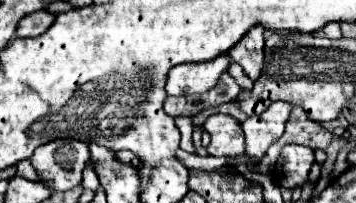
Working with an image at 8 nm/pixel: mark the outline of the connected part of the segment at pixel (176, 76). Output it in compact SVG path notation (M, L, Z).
M218 56L216 60L208 62L190 62L190 64L178 64L170 70L166 92L172 96L180 94L202 94L214 88L214 84L220 80L224 72L228 72L230 56Z

